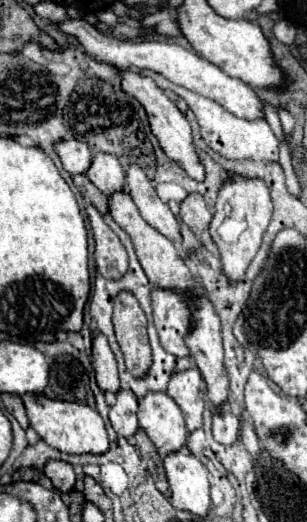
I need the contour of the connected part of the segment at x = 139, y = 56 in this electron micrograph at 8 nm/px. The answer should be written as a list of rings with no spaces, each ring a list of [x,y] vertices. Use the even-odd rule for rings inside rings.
[[[66,20],[58,24],[58,30],[64,32],[66,36],[74,36],[80,46],[86,50],[86,54],[96,60],[96,62],[106,62],[112,64],[120,70],[126,70],[130,66],[136,66],[140,70],[152,70],[162,74],[164,78],[168,78],[170,82],[184,86],[196,94],[202,94],[214,102],[218,102],[220,106],[224,106],[228,112],[232,112],[234,116],[240,118],[262,118],[262,100],[254,94],[254,88],[244,84],[238,78],[232,78],[228,74],[224,74],[218,66],[214,66],[212,62],[204,60],[202,56],[198,56],[192,50],[186,50],[178,44],[172,44],[168,40],[120,40],[116,36],[112,36],[110,32],[100,32],[98,28],[86,24],[84,20]]]

